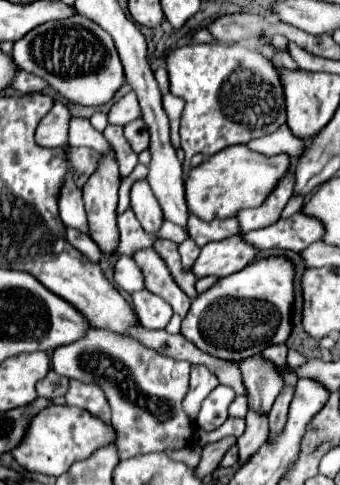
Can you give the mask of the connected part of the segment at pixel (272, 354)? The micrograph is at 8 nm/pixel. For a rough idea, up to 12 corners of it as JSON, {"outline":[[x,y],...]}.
{"outline":[[270,346],[262,352],[278,366],[286,364],[286,346]]}

